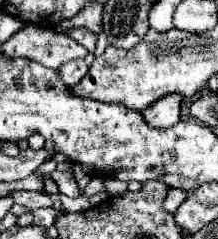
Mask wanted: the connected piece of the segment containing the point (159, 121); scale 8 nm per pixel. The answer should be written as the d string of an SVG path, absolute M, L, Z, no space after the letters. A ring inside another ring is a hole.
M168 94L168 98L160 98L160 102L152 102L148 110L140 112L144 122L154 128L170 128L180 120L180 94Z

